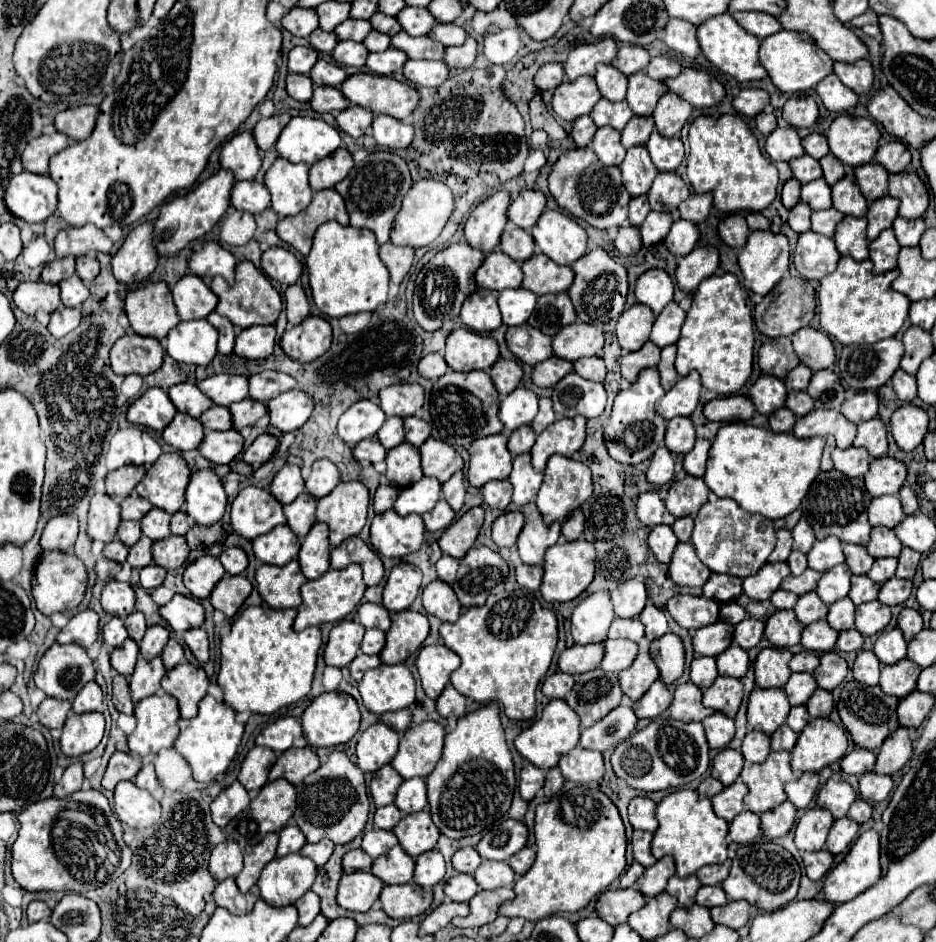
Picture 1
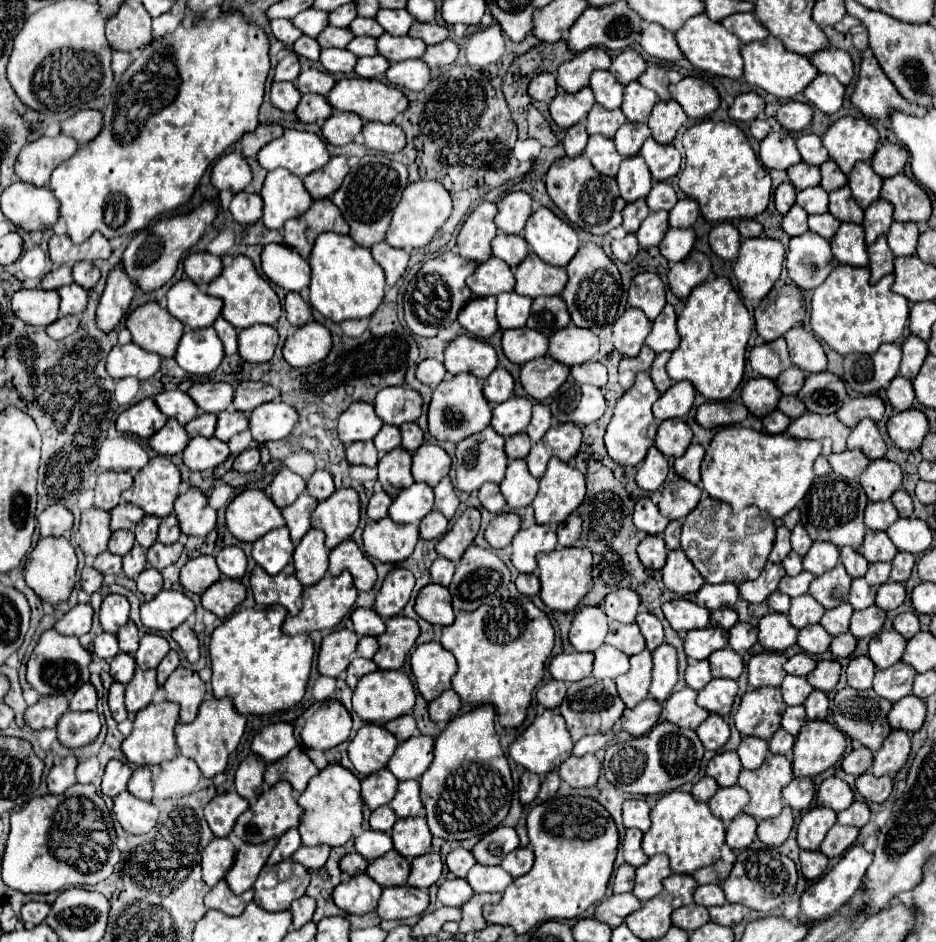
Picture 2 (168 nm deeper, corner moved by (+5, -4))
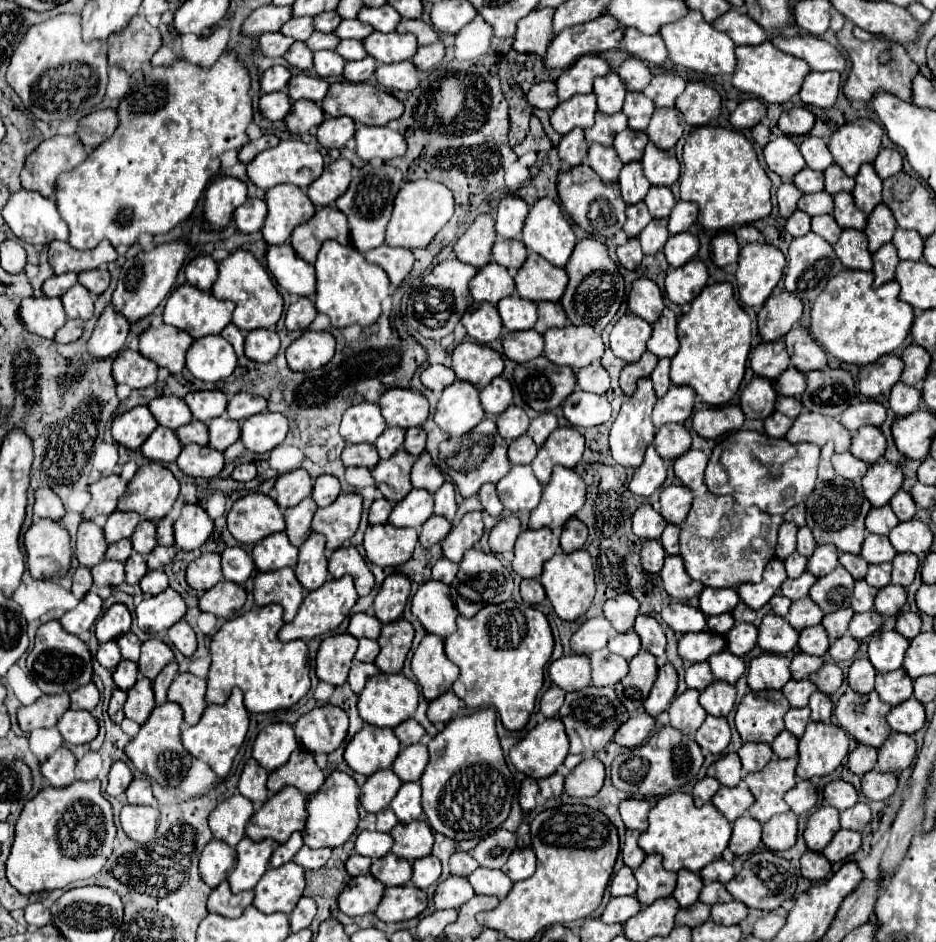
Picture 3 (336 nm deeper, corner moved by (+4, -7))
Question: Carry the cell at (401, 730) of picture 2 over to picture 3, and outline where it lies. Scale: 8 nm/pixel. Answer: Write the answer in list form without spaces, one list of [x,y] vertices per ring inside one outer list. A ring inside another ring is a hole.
[[[407,719],[405,723],[401,723],[401,725],[395,727],[395,735],[401,741],[401,745],[407,747],[407,745],[419,743],[421,737],[425,735],[425,729],[415,719]]]

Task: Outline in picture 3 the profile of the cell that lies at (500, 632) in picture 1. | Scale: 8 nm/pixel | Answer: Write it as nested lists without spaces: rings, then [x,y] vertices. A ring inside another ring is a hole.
[[[513,599],[483,607],[475,617],[465,619],[457,617],[457,631],[445,639],[447,657],[461,669],[459,679],[453,683],[453,691],[467,707],[495,707],[499,711],[501,723],[509,731],[519,731],[527,725],[529,715],[533,713],[537,695],[543,687],[543,667],[553,653],[553,635],[547,617],[529,603],[517,603]]]

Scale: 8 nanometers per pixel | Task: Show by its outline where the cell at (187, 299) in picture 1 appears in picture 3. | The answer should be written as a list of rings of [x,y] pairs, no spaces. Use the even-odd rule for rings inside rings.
[[[185,283],[169,295],[165,309],[163,309],[163,323],[189,333],[193,339],[201,339],[205,335],[221,333],[231,323],[231,313],[233,313],[233,303],[219,301],[213,297],[211,291],[201,291],[189,283]]]

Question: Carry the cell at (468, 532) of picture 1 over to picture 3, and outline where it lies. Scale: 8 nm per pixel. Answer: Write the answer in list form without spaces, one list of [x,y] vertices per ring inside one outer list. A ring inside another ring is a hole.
[[[471,511],[467,513],[453,529],[451,533],[443,539],[443,555],[449,561],[459,563],[463,559],[463,553],[469,551],[479,539],[483,537],[483,519],[481,511]]]

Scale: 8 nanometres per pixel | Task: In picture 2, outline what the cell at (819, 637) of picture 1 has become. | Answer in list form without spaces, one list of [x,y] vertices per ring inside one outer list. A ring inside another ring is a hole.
[[[808,626],[808,628],[802,628],[800,630],[800,636],[798,636],[798,646],[806,652],[806,654],[814,654],[814,656],[820,656],[828,650],[830,646],[830,640],[832,636],[820,626]]]

